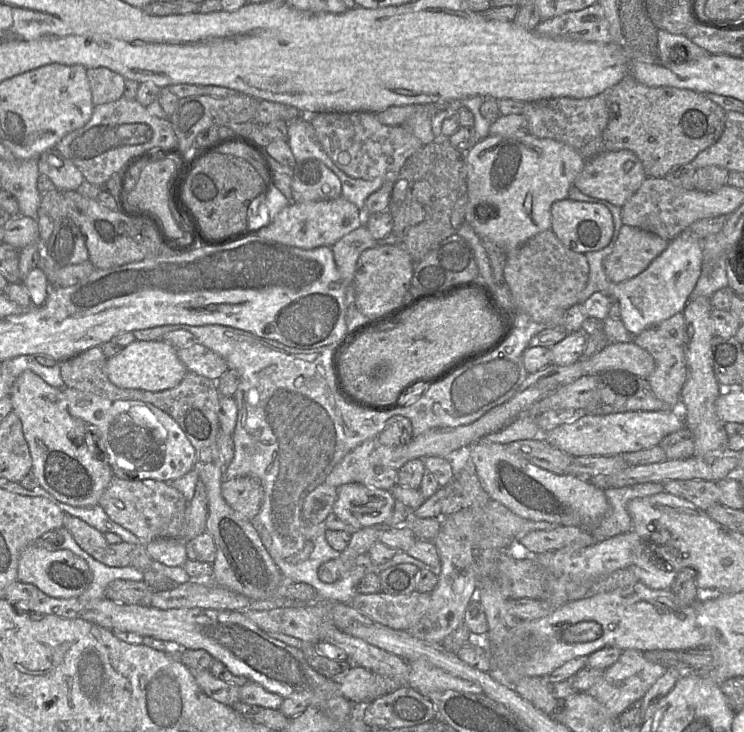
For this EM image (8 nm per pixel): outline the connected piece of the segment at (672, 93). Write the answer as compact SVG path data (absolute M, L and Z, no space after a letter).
M627 75L606 93L609 121L603 131L604 150L631 150L641 161L647 176L664 177L673 168L690 163L700 152L716 143L721 137L726 111L704 93L672 86L647 86Z

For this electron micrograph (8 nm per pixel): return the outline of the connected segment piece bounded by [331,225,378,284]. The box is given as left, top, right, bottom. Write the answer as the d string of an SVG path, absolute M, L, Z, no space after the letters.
M362 225L342 237L331 247L337 269L346 284L352 284L361 253L377 245L378 241Z

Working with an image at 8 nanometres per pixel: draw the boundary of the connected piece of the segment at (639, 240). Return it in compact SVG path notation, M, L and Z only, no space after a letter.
M623 224L613 250L603 260L607 278L615 284L638 275L666 249L668 243L652 232Z

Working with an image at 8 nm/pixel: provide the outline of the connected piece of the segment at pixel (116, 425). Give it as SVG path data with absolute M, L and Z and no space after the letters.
M68 387L61 390L68 402L70 415L100 430L103 438L103 458L116 477L125 480L148 479L169 483L195 468L196 452L185 433L171 416L152 404L139 400L108 400Z

